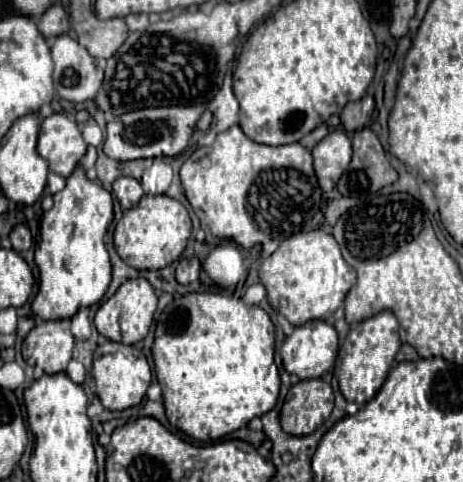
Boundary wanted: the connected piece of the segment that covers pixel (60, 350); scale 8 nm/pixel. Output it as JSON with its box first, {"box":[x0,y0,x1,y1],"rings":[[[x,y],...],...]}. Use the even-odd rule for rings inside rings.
{"box":[22,320,74,374],"rings":[[[50,320],[40,322],[26,336],[22,344],[22,358],[28,366],[40,366],[46,374],[58,374],[66,372],[66,366],[72,360],[72,348],[74,348],[74,336],[70,332],[70,320]]]}

